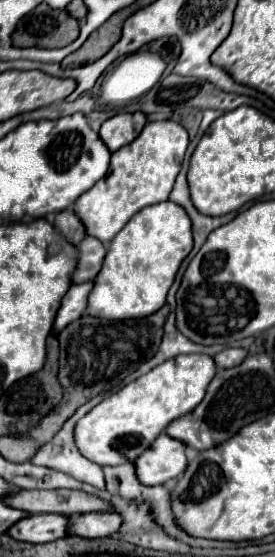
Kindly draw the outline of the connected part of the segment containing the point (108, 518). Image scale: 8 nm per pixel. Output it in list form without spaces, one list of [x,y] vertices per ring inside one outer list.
[[[84,513],[80,517],[68,517],[72,525],[68,525],[68,535],[78,537],[108,537],[120,527],[120,517],[116,513]]]

